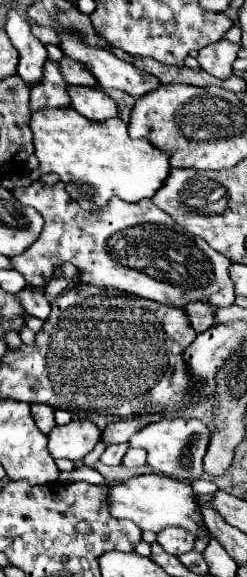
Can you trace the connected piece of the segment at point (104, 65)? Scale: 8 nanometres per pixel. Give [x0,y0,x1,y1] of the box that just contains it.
[58,31,160,97]

